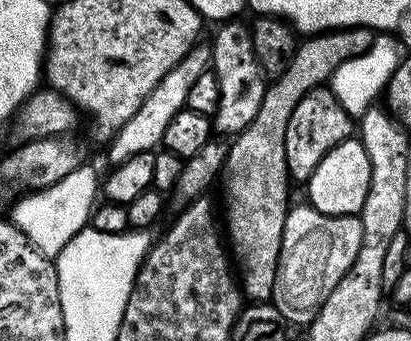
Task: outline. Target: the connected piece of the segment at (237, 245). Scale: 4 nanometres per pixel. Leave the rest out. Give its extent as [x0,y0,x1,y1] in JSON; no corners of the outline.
[223,28,377,302]

